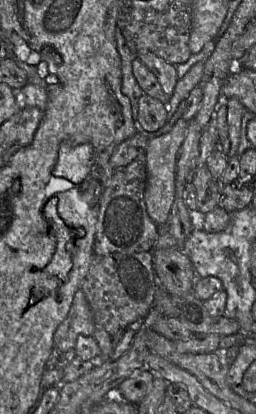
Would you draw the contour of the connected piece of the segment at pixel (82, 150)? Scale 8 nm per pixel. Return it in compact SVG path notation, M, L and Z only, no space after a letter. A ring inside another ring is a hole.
M64 142L60 145L52 175L65 178L75 186L79 186L91 173L93 164L93 149L89 143Z

